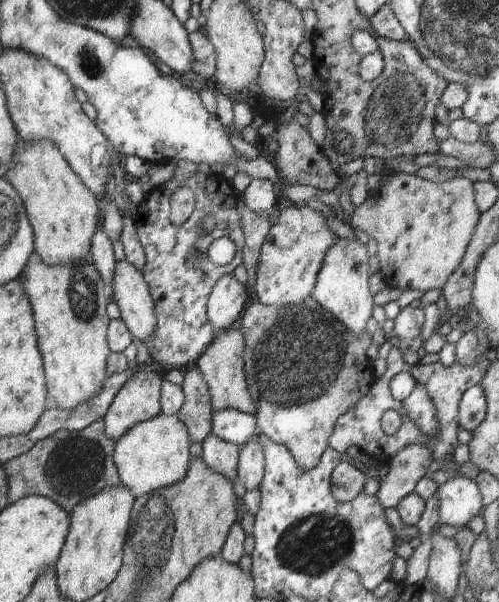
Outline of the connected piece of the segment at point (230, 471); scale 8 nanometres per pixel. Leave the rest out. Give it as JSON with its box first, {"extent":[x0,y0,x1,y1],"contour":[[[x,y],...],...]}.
{"extent":[202,433,239,486],"contour":[[[211,433],[202,441],[204,462],[217,473],[224,475],[232,486],[237,477],[239,446]]]}

